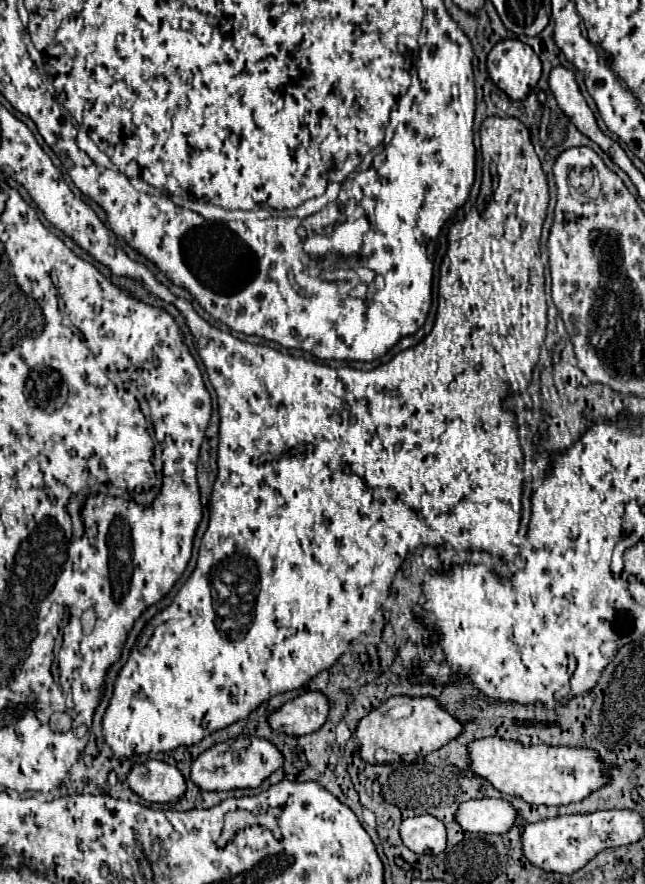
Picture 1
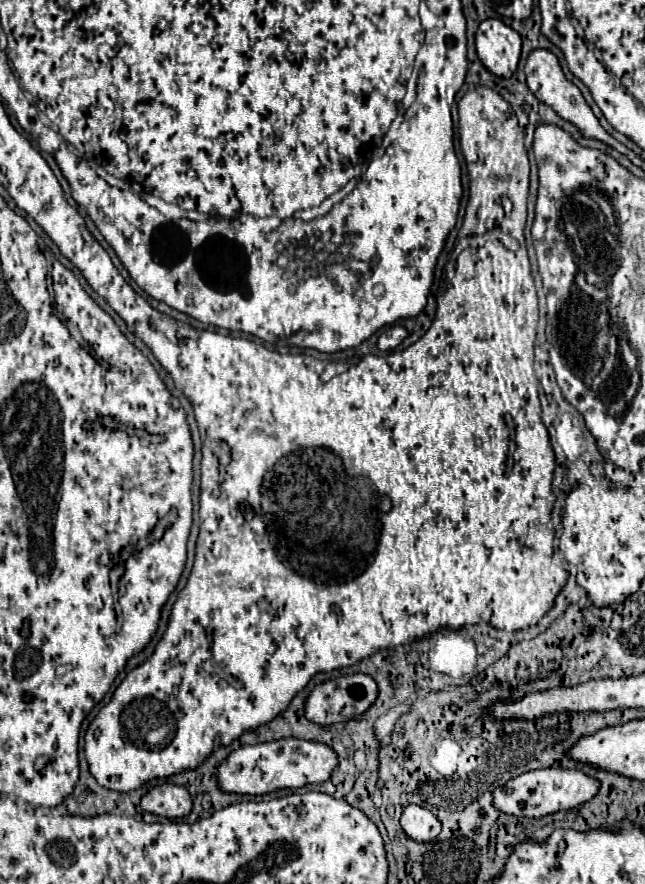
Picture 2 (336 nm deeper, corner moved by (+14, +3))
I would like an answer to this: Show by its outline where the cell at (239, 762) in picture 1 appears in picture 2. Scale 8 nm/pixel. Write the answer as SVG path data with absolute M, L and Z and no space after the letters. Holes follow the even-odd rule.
M282 738L234 750L218 768L218 784L224 792L262 796L284 788L302 788L306 784L322 784L338 768L336 752L322 742Z

